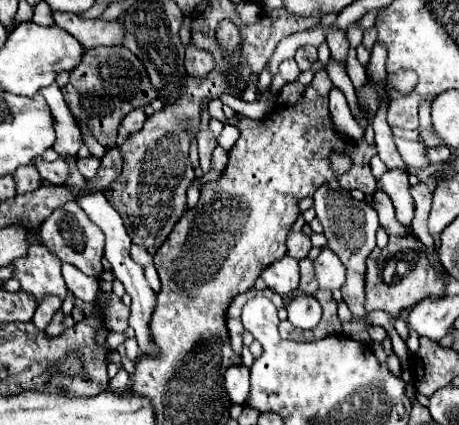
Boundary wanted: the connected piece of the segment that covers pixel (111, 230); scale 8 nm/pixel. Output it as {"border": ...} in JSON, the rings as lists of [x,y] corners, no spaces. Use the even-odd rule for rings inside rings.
{"border":[[[66,155],[64,161],[68,163],[68,179],[66,179],[66,185],[74,187],[76,189],[76,203],[84,209],[84,213],[104,231],[106,235],[106,249],[104,249],[104,255],[106,259],[110,261],[112,265],[112,271],[116,275],[116,279],[126,287],[126,293],[132,297],[132,305],[130,305],[130,327],[136,331],[136,341],[138,341],[138,347],[142,353],[156,353],[156,347],[150,339],[150,329],[148,329],[148,323],[150,323],[150,317],[152,317],[152,311],[154,311],[154,305],[156,305],[156,293],[150,289],[148,281],[144,279],[144,269],[132,261],[130,257],[130,235],[126,233],[124,229],[124,223],[120,219],[120,215],[110,207],[108,199],[104,197],[102,191],[90,191],[88,189],[88,181],[82,177],[82,173],[78,171],[78,161],[74,155]]]}

